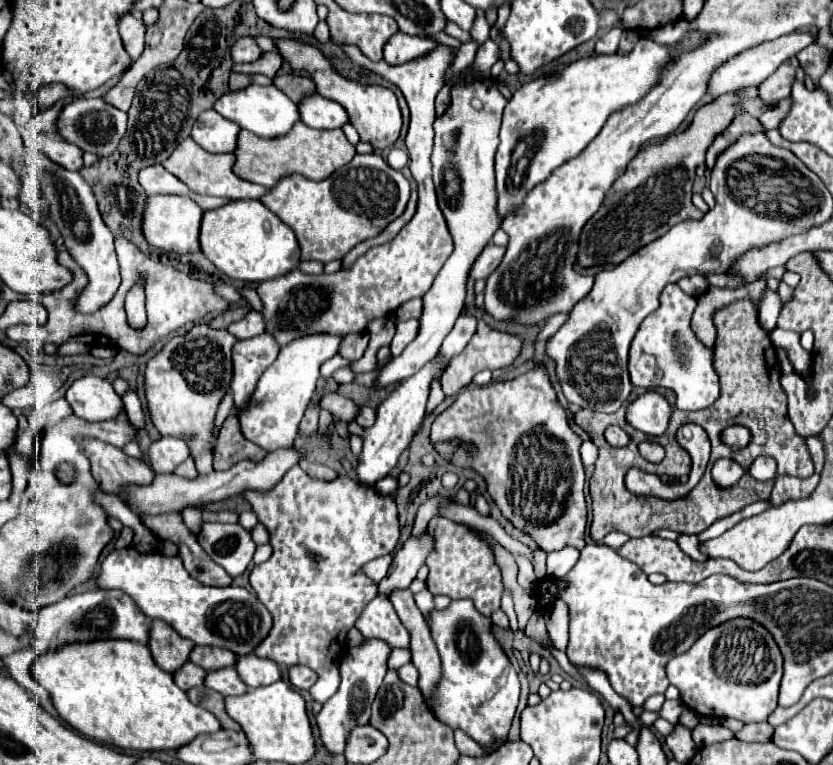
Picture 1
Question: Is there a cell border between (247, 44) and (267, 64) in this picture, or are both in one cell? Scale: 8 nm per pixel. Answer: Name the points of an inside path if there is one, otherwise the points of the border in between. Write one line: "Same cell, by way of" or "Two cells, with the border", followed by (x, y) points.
Two cells, with the border (233, 64), (253, 63), (254, 61), (260, 59), (260, 57), (265, 53)

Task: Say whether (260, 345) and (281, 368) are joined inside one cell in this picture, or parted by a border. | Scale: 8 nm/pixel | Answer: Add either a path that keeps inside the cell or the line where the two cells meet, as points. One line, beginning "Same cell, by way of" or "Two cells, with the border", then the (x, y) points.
Two cells, with the border (236, 412), (244, 412), (248, 408), (260, 377), (278, 358), (281, 346)

